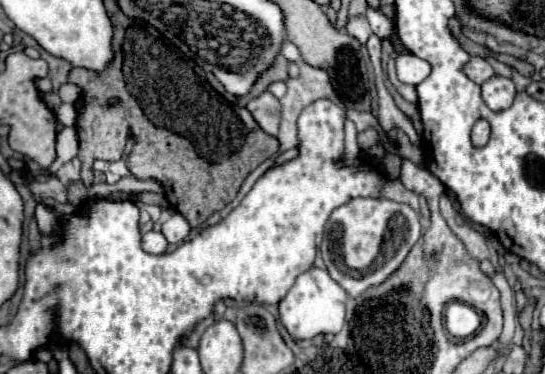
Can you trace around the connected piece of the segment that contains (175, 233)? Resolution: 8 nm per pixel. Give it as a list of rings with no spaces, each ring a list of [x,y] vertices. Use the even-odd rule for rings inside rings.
[[[179,213],[171,215],[171,217],[163,223],[163,229],[161,229],[161,233],[165,235],[165,239],[167,239],[171,245],[183,243],[183,241],[187,239],[189,231],[191,231],[191,227],[189,227],[187,219],[185,219],[183,215],[179,215]]]

